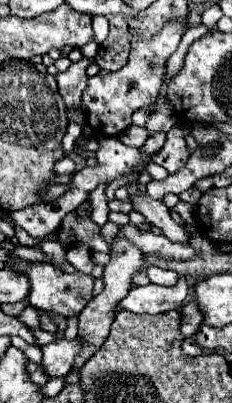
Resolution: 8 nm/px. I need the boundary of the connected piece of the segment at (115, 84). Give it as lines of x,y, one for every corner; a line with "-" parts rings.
165,23
159,33
151,37
143,37
137,31
131,31
131,55
125,67
119,71
99,71
89,79
87,89
83,91
83,105
87,109
87,125
105,137
117,137
131,125
133,111
153,105
159,95
159,87
165,77
165,63
177,51
181,37
185,35
185,25
169,25

